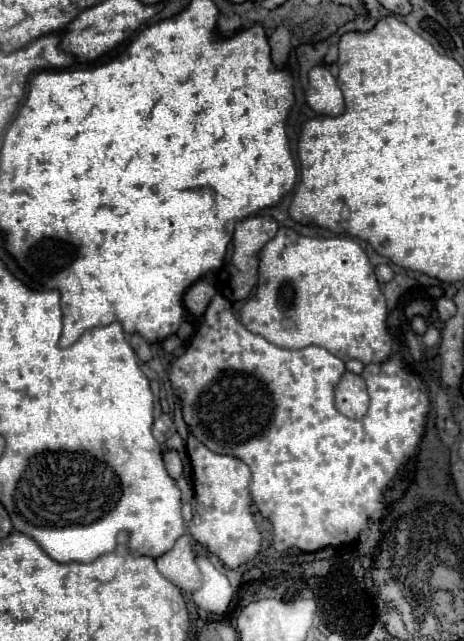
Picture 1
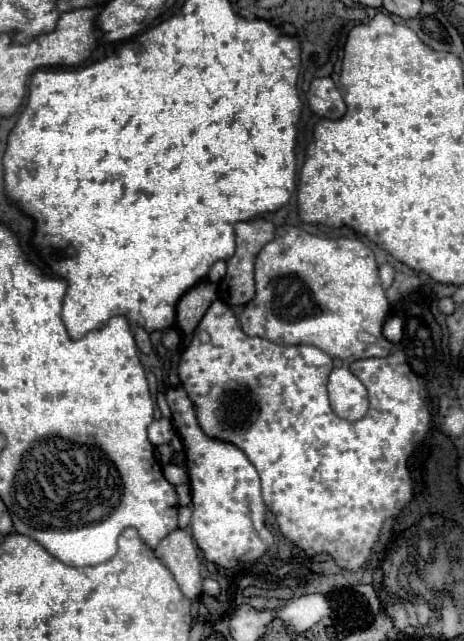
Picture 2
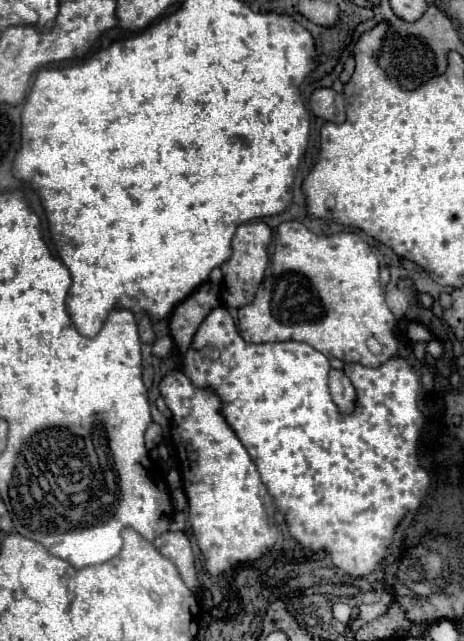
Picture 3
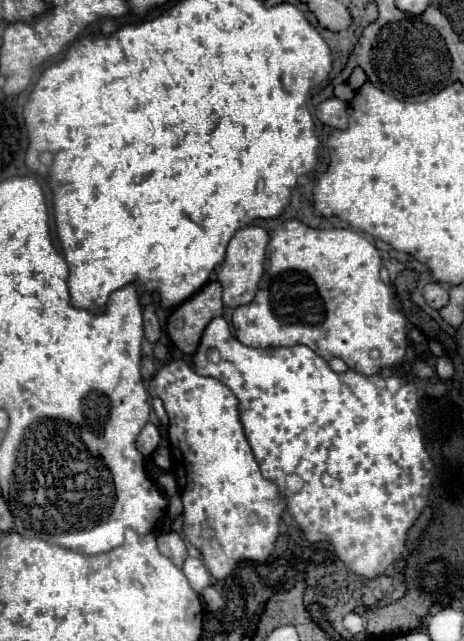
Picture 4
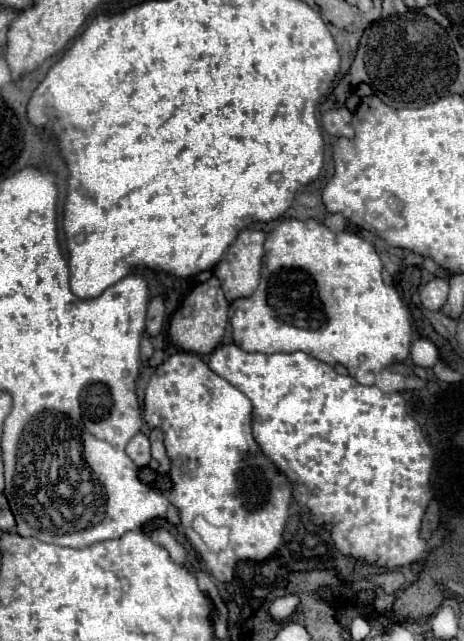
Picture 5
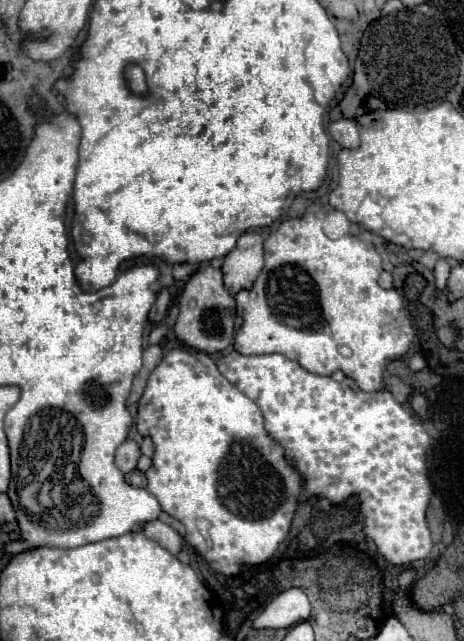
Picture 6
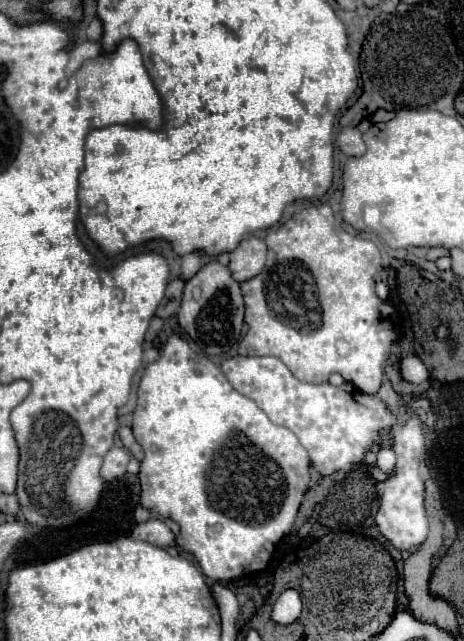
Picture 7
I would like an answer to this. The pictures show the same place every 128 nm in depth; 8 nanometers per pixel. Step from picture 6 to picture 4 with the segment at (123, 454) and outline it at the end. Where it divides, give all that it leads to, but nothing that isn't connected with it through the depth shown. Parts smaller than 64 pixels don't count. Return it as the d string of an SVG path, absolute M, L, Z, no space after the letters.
M148 422L148 424L144 426L144 430L140 432L136 446L138 446L138 450L140 450L144 456L150 456L150 454L156 450L158 442L160 442L160 432L158 432L158 428L156 428L152 422Z

